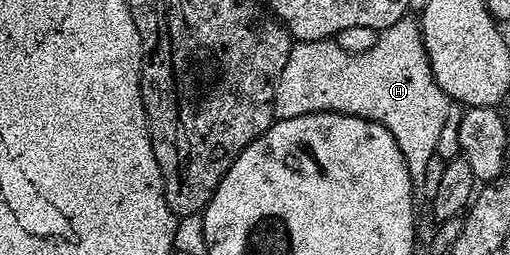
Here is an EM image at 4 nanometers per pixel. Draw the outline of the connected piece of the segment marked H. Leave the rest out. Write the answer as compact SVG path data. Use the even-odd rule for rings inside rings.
M402 19L391 27L380 30L377 45L371 51L363 51L359 55L351 55L338 47L336 40L297 41L293 50L287 55L287 67L277 80L275 99L273 100L274 118L295 119L308 113L349 113L353 117L367 118L379 122L391 131L395 141L399 143L404 161L408 165L412 185L431 203L435 199L435 191L443 179L446 161L436 156L438 138L443 130L451 99L435 83L429 53L425 50L425 40L421 37L421 27L416 20Z

